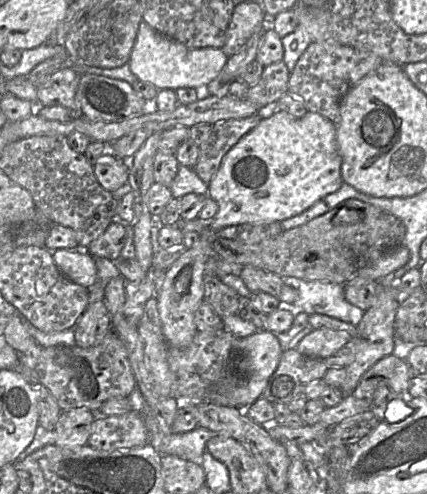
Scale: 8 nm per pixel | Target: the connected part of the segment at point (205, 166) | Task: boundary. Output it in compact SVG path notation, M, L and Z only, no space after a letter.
M254 114L246 118L228 119L215 123L208 140L200 145L198 162L194 167L198 176L209 184L228 151L260 121L260 116Z

